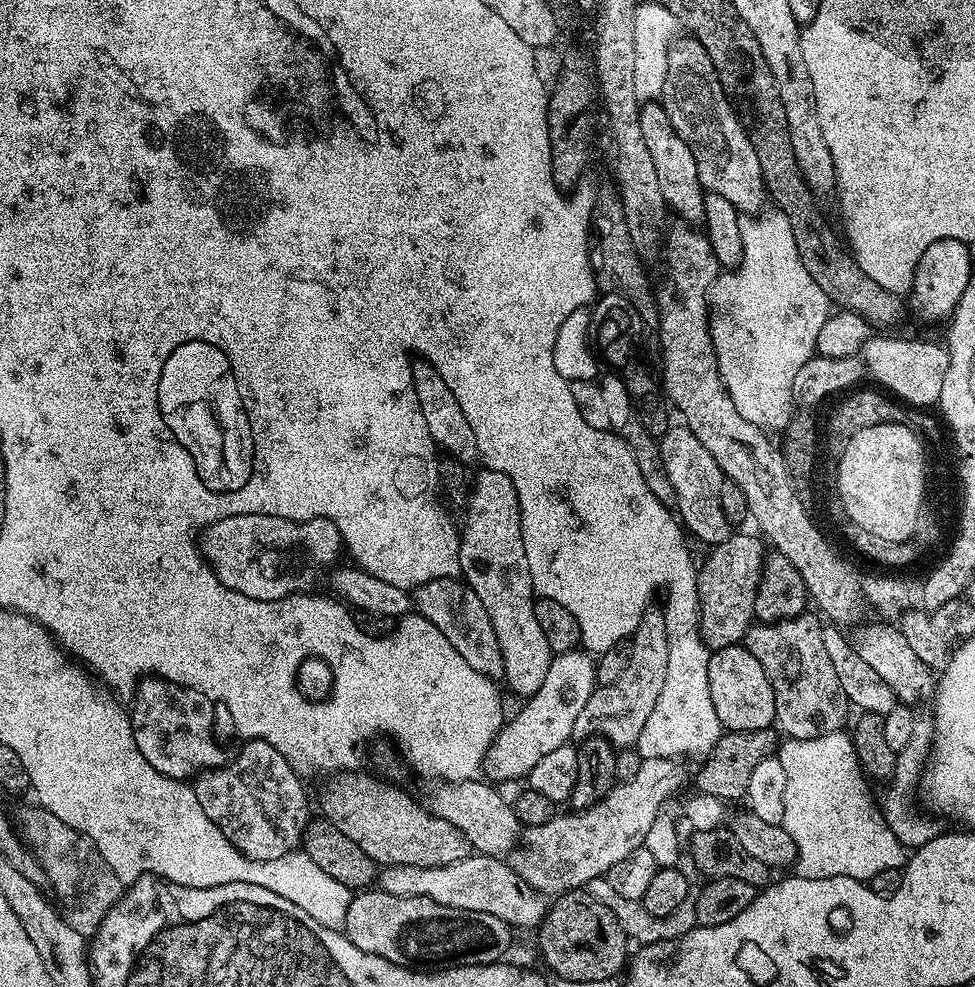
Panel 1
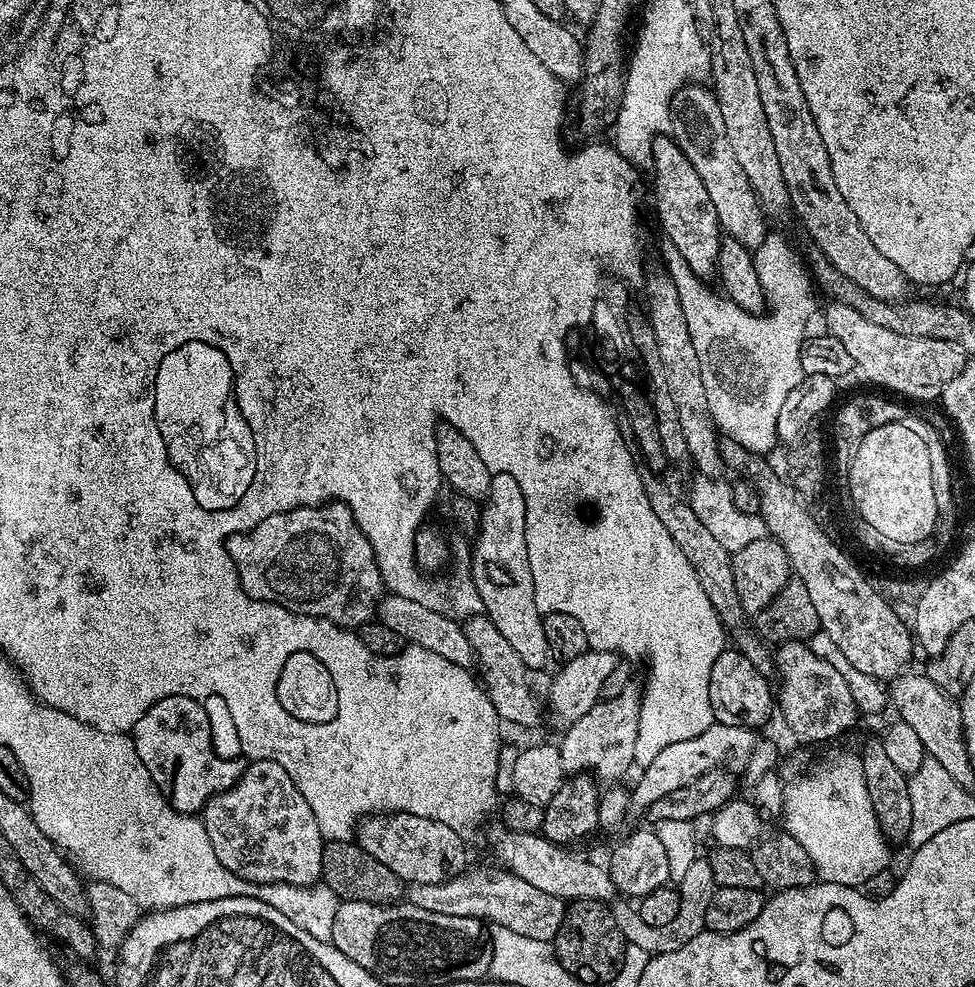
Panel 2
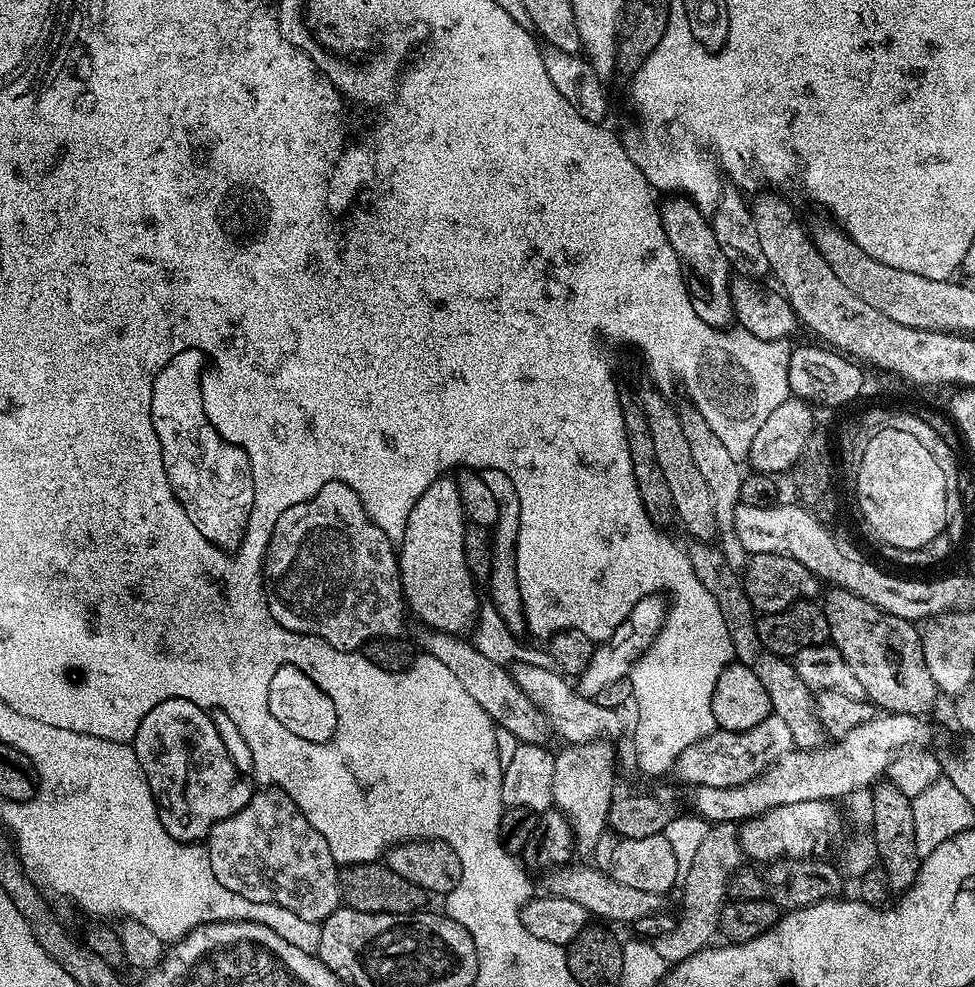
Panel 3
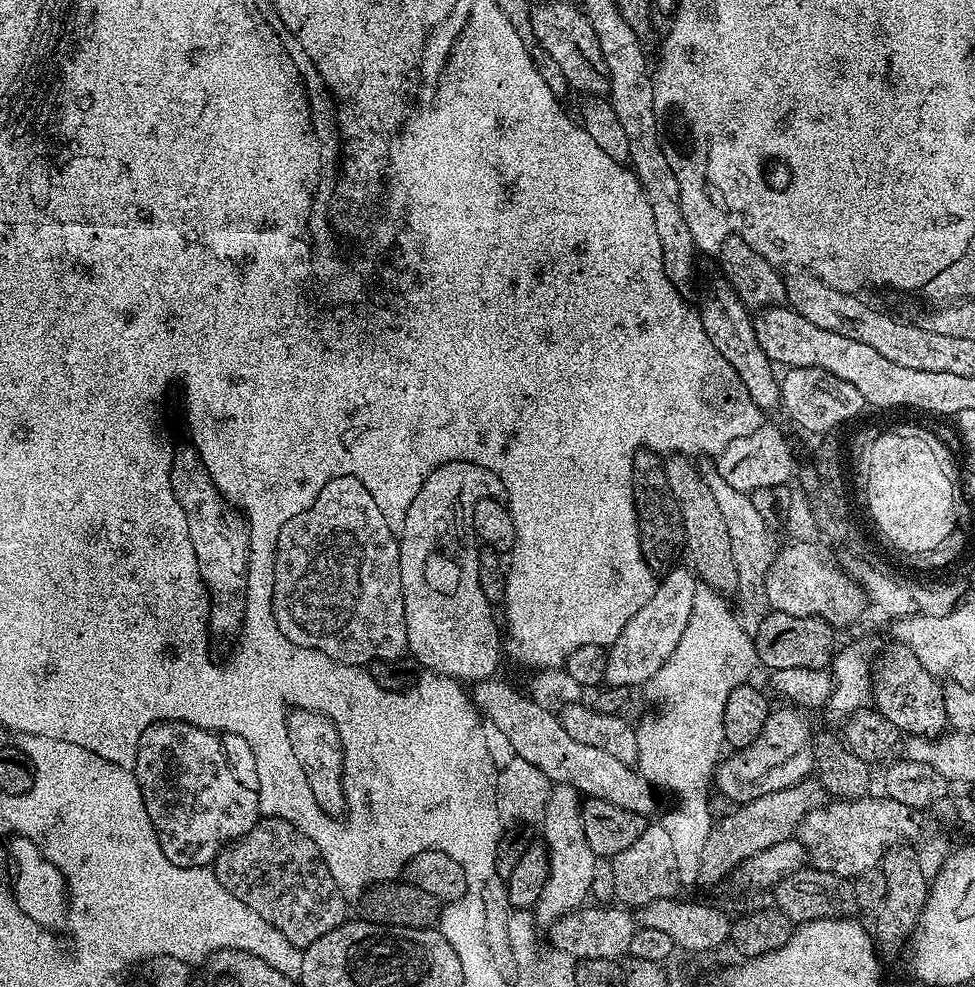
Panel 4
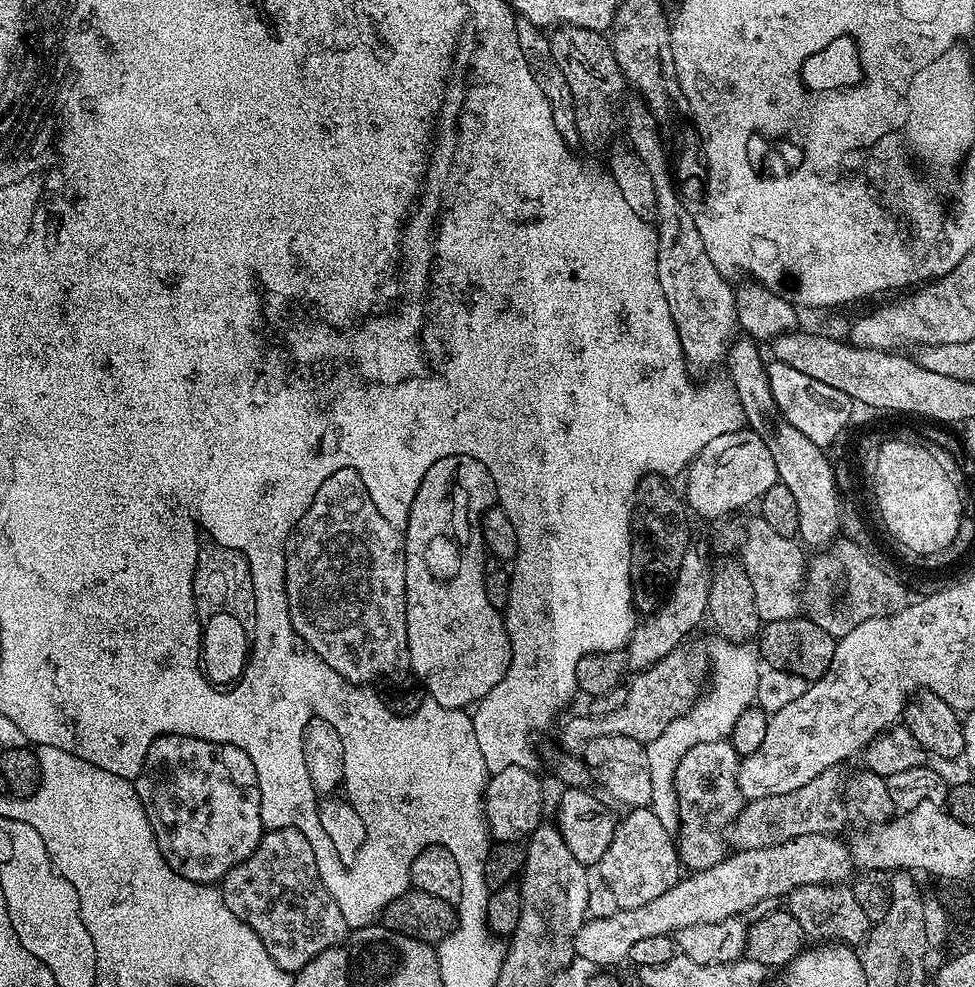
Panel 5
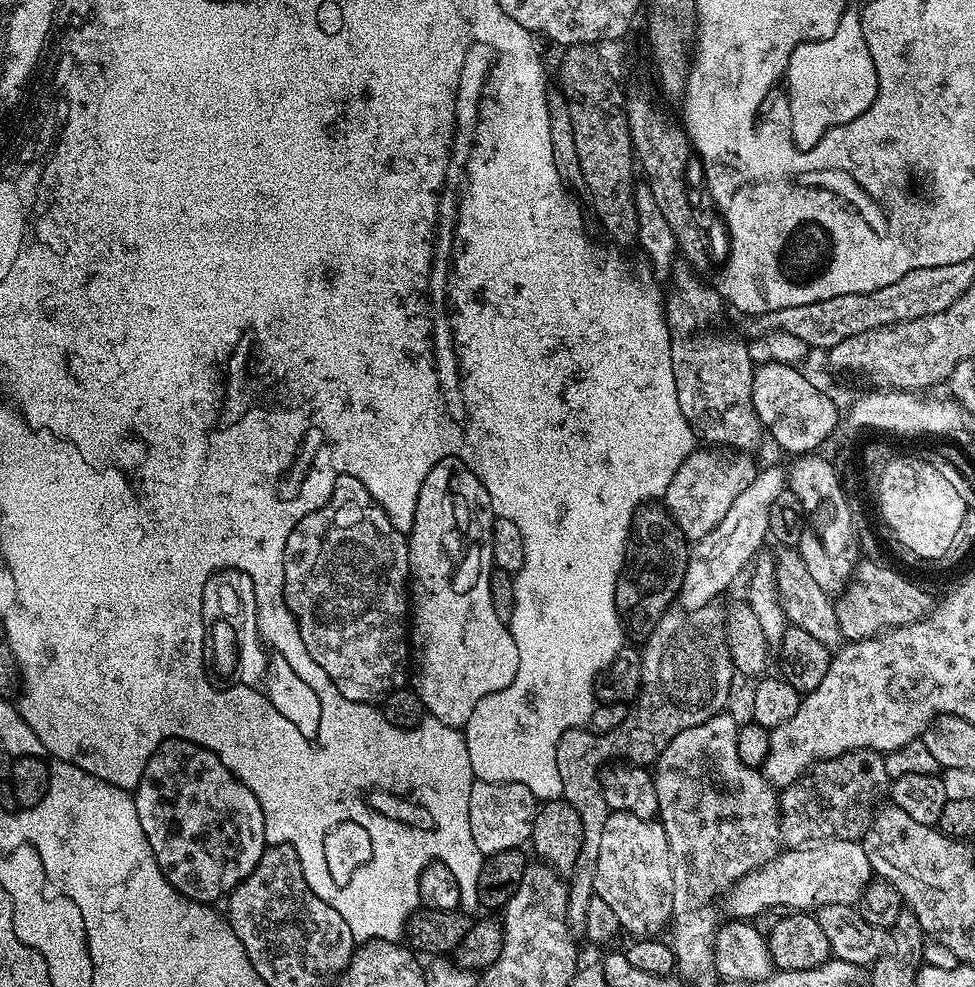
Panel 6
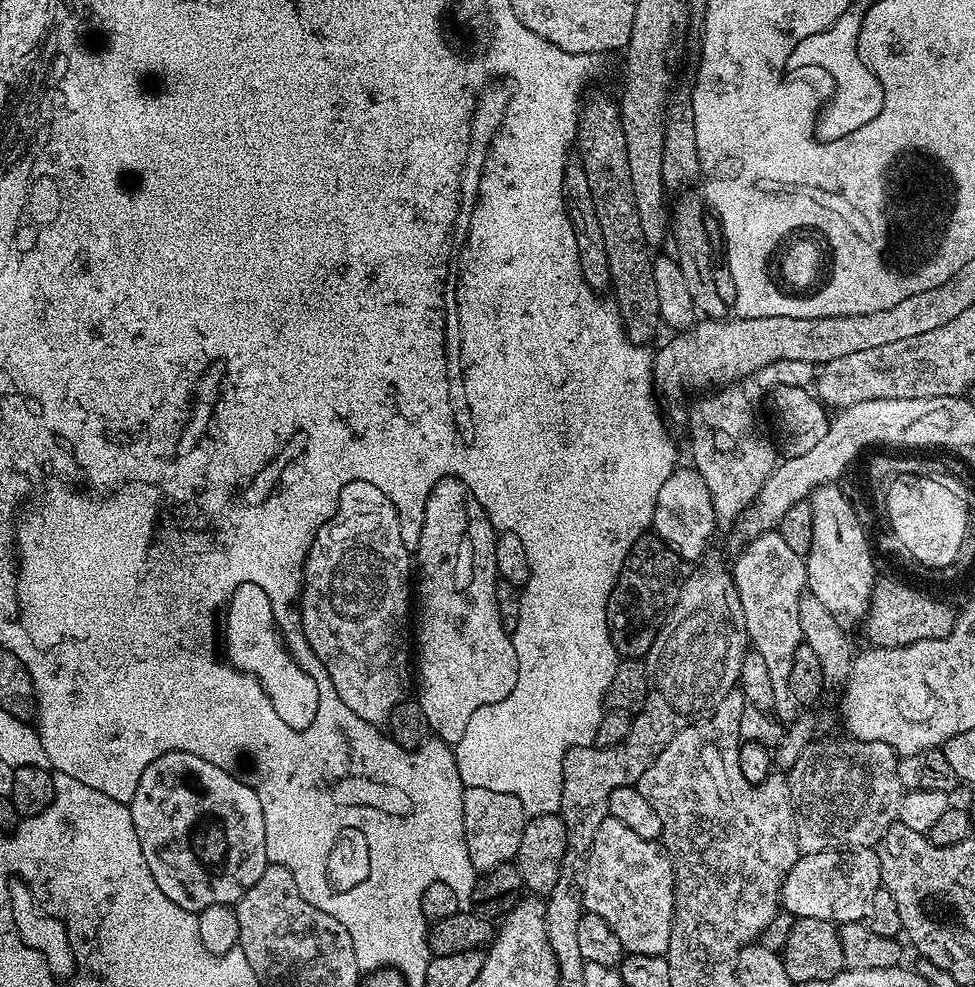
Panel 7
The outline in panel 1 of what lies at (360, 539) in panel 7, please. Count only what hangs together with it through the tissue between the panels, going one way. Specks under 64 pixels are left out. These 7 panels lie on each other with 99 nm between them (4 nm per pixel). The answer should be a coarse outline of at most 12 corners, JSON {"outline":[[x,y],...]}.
{"outline":[[233,512],[198,538],[230,590],[312,592],[342,556],[338,526]]}

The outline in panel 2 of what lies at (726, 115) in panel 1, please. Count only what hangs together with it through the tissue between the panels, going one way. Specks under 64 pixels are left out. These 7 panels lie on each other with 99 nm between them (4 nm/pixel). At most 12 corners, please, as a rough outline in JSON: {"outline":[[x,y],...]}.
{"outline":[[676,94],[670,135],[698,170],[723,235],[750,250],[760,210],[716,96]]}

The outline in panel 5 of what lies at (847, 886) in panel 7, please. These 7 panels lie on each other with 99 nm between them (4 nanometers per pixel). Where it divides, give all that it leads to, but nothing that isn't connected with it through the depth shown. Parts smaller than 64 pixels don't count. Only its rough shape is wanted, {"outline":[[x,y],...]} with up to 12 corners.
{"outline":[[806,834],[733,851],[666,894],[576,932],[608,970],[634,942],[743,917],[798,886],[844,884],[852,854]]}

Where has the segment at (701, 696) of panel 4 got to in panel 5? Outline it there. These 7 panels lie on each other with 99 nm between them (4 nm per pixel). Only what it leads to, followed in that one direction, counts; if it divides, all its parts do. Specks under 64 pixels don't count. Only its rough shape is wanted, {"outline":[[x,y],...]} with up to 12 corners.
{"outline":[[723,638],[710,648],[712,689],[646,746],[650,807],[680,831],[678,762],[728,740],[753,707],[757,649]]}

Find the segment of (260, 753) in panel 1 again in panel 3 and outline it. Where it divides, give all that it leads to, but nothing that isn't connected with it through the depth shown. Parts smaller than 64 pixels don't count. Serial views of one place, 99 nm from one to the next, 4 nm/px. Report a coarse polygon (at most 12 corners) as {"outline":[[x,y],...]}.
{"outline":[[285,792],[212,827],[214,878],[314,925],[341,907],[334,854]]}

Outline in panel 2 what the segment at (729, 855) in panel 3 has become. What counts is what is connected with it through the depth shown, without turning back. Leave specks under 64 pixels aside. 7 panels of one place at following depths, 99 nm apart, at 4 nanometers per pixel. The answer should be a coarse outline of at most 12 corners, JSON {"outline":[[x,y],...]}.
{"outline":[[711,863],[690,866],[670,926],[642,922],[639,907],[611,905],[627,945],[673,952],[705,931],[718,885]]}

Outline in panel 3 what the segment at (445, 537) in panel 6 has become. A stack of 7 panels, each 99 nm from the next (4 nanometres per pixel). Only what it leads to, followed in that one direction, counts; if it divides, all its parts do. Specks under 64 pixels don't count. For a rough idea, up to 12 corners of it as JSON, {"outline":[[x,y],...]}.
{"outline":[[455,479],[410,510],[398,559],[407,611],[460,636],[478,619]]}

